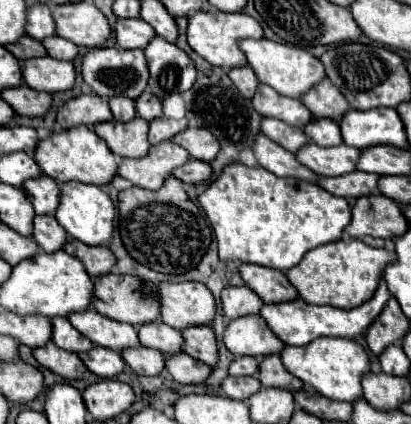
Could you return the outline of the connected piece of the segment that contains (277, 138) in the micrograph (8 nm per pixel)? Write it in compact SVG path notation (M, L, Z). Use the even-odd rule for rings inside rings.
M264 117L262 121L262 133L266 137L270 137L274 143L282 145L284 149L296 153L300 151L300 147L304 147L308 143L306 139L306 133L302 129L296 129L296 127L290 127L278 119L270 119L270 117Z

